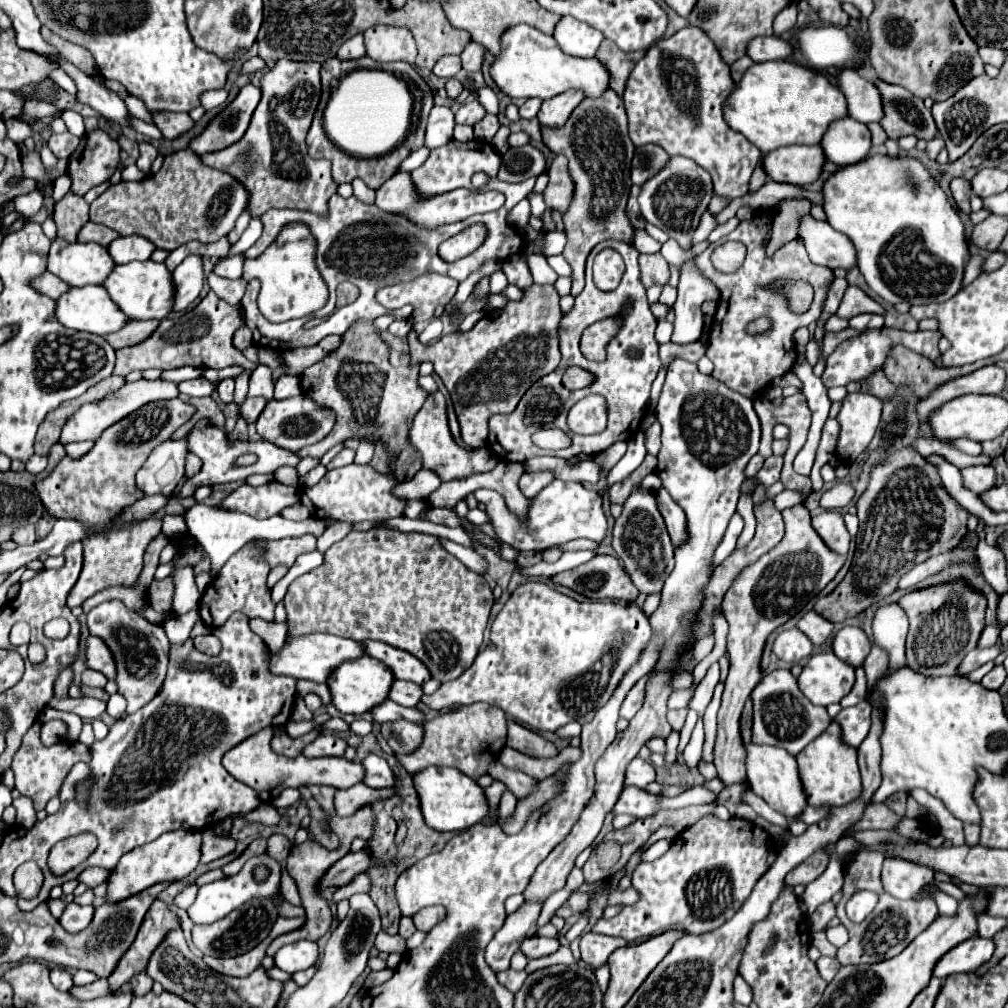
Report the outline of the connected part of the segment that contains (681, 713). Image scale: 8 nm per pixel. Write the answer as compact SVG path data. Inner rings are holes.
M669 710L667 712L667 720L669 724L673 726L673 730L681 730L683 724L685 724L685 718L687 718L687 710Z

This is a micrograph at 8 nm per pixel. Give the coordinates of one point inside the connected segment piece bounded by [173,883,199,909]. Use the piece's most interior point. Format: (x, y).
(184, 900)

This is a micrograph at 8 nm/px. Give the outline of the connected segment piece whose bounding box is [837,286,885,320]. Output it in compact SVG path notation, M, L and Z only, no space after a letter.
M849 286L845 290L845 296L841 300L841 306L837 310L839 318L853 318L857 314L865 314L865 312L873 312L873 314L885 314L885 310L881 308L881 304L877 304L873 298L869 298L859 286Z

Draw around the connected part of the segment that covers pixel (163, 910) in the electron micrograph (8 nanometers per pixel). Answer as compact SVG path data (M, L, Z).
M157 898L151 904L149 912L145 914L145 920L139 928L133 946L127 950L127 954L117 964L115 972L109 976L111 988L117 990L119 986L127 984L133 976L145 972L151 954L159 948L159 944L167 938L167 934L177 928L181 928L179 916L163 900Z

